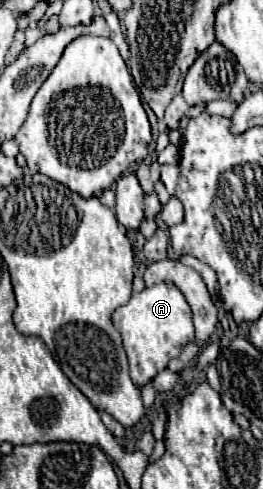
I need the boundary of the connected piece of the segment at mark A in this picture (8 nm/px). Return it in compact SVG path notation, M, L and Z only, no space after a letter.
M157 283L131 295L129 303L113 313L113 325L121 333L129 361L129 375L137 387L153 381L171 359L181 355L185 345L195 341L191 307L173 283Z

